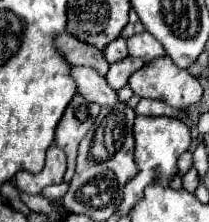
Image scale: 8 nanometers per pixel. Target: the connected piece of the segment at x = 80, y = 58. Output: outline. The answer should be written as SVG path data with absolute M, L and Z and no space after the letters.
M63 33L57 37L57 49L63 53L63 57L71 63L71 65L83 65L83 67L91 67L95 69L99 75L107 75L109 63L103 57L103 51L75 39L69 33Z

